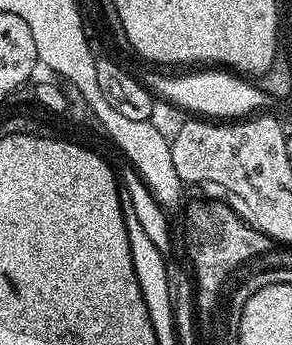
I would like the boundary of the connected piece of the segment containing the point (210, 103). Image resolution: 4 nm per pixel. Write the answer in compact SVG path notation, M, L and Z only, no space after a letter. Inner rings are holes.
M189 69L186 75L149 75L144 76L146 87L155 92L156 98L181 111L189 111L190 116L204 116L209 121L237 121L242 117L260 112L267 96L256 82L242 77L228 69ZM261 107L261 108L260 108ZM205 111L205 112L204 112Z

